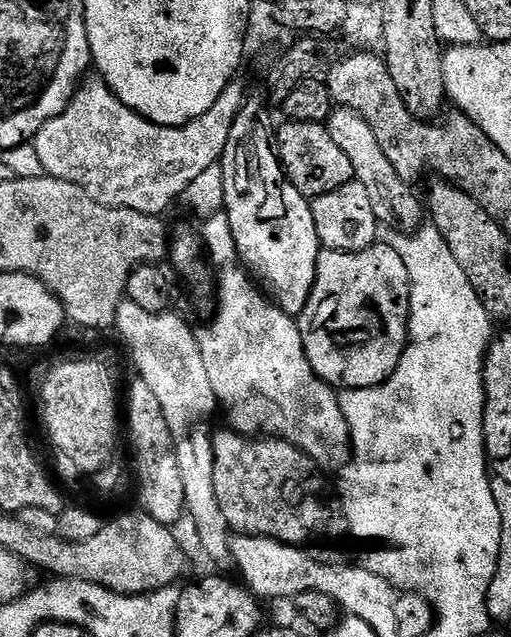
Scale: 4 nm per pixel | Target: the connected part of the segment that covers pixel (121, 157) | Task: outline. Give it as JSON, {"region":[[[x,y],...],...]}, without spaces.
{"region":[[[84,79],[75,89],[70,106],[57,118],[45,122],[45,126],[41,126],[35,135],[33,143],[44,173],[81,186],[81,190],[85,190],[85,194],[89,194],[89,198],[98,204],[162,217],[163,211],[174,200],[176,203],[199,175],[205,174],[209,166],[222,161],[225,142],[229,142],[229,130],[233,130],[233,122],[245,103],[243,88],[239,82],[227,84],[221,98],[217,98],[217,102],[213,102],[213,106],[209,106],[201,118],[178,128],[170,128],[164,124],[154,124],[152,120],[137,114],[112,94],[110,86],[103,79],[94,79]]]}

